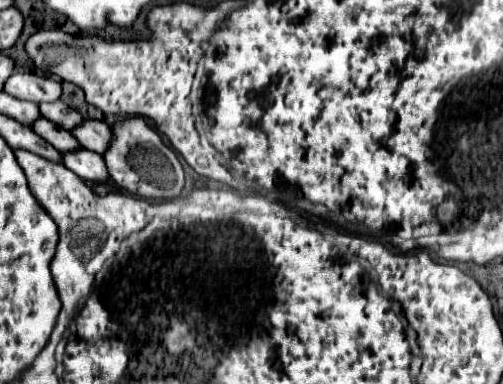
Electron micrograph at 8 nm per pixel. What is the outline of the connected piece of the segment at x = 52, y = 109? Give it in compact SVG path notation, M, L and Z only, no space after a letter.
M62 101L40 103L38 109L40 109L40 115L42 115L42 117L50 119L52 123L56 123L56 125L60 125L60 127L64 127L64 129L72 129L74 125L78 125L78 123L82 121L80 113L74 111L72 107L68 107L66 103L62 103Z

